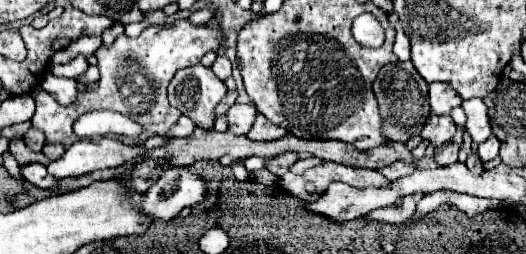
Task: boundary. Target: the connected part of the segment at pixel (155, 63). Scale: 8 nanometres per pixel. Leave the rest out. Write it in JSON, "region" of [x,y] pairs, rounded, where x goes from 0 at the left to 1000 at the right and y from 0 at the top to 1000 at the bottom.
{"region":[[[338,75],[312,98],[289,98],[274,114],[259,154],[247,154],[240,138],[228,138],[213,177],[194,177],[183,201],[190,311],[183,319],[179,350],[152,358],[152,382],[144,382],[144,406],[137,421],[122,421],[99,390],[87,358],[76,358],[68,390],[68,445],[61,461],[61,492],[80,508],[87,524],[87,563],[118,563],[122,579],[133,579],[148,555],[148,539],[137,516],[137,484],[183,429],[209,429],[243,453],[259,484],[274,500],[274,516],[251,555],[266,563],[293,531],[312,531],[338,469],[342,437],[331,429],[316,390],[316,350],[335,280],[350,264],[376,256],[384,217],[399,201],[414,201],[426,177],[426,130],[414,98],[365,98],[357,75]]]}

